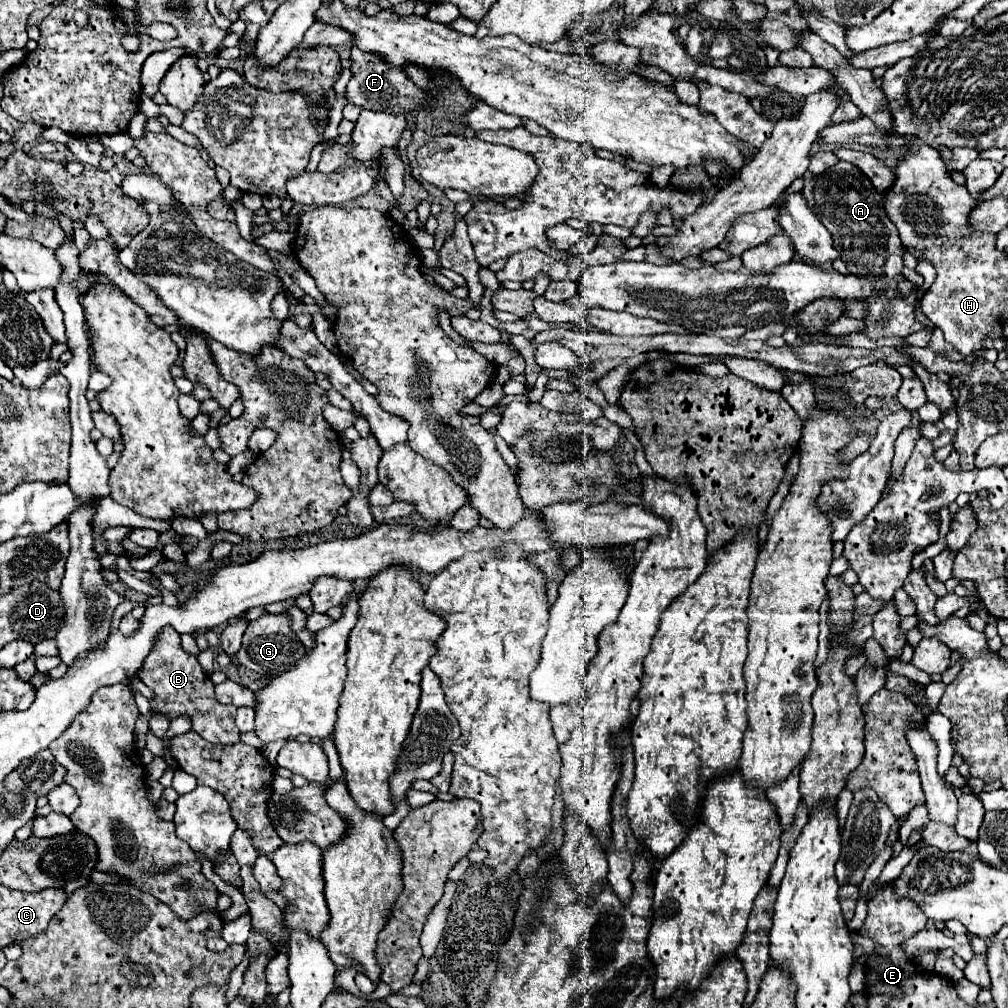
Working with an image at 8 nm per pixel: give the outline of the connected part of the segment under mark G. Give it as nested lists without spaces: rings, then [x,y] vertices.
[[[265,613],[257,621],[249,623],[247,633],[243,635],[243,645],[237,653],[237,661],[243,667],[247,667],[259,675],[275,677],[275,675],[281,675],[283,671],[289,671],[291,667],[295,667],[295,663],[299,659],[303,659],[305,655],[307,655],[307,649],[303,647],[303,643],[295,635],[295,631],[291,629],[291,617],[285,613],[281,613],[281,615]]]

